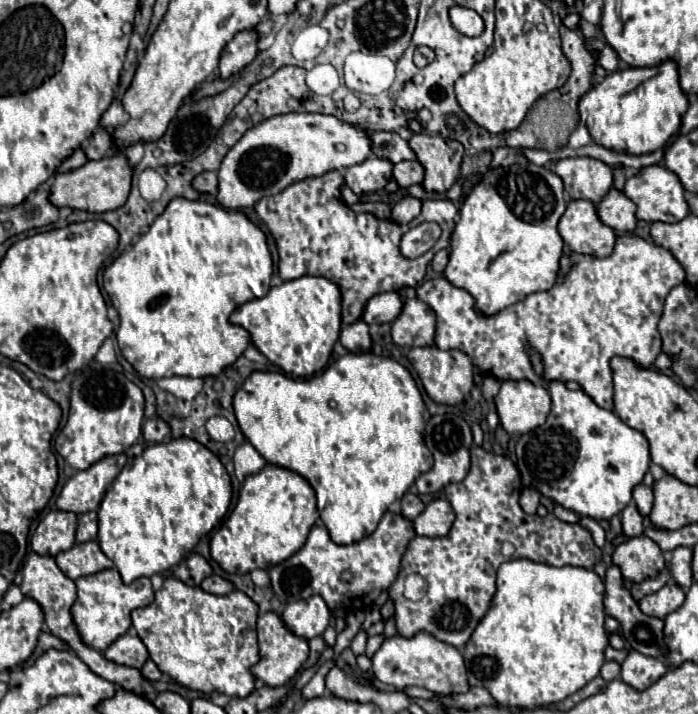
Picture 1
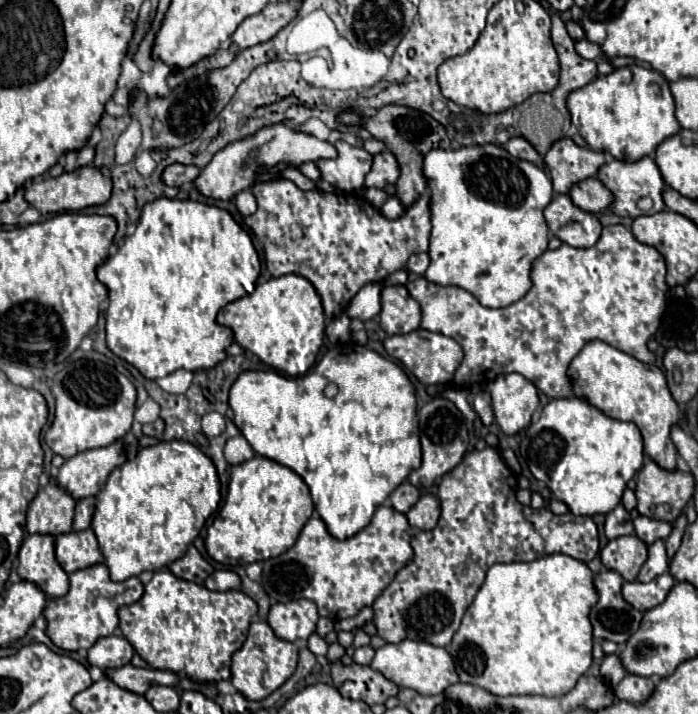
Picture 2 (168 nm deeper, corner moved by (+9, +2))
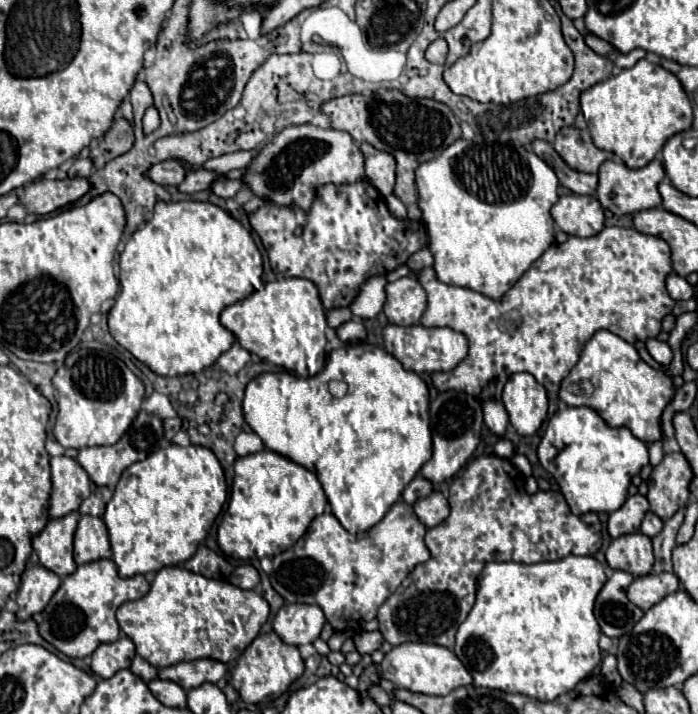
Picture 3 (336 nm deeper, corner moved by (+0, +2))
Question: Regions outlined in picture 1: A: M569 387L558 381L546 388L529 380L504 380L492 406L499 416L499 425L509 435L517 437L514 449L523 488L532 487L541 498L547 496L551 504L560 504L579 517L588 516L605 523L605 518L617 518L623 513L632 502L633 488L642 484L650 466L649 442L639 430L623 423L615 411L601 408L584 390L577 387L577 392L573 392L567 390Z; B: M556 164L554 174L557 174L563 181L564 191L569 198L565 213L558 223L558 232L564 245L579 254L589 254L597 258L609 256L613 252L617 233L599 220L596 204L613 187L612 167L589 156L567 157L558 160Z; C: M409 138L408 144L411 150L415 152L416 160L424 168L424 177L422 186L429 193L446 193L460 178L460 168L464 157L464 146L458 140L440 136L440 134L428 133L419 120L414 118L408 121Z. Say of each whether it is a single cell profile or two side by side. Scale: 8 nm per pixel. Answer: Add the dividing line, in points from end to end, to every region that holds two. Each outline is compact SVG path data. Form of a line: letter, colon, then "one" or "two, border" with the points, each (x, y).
A: two, border (547, 388), (551, 405), (546, 420), (535, 429), (516, 436)
B: two, border (569, 199), (587, 199), (595, 204)
C: one

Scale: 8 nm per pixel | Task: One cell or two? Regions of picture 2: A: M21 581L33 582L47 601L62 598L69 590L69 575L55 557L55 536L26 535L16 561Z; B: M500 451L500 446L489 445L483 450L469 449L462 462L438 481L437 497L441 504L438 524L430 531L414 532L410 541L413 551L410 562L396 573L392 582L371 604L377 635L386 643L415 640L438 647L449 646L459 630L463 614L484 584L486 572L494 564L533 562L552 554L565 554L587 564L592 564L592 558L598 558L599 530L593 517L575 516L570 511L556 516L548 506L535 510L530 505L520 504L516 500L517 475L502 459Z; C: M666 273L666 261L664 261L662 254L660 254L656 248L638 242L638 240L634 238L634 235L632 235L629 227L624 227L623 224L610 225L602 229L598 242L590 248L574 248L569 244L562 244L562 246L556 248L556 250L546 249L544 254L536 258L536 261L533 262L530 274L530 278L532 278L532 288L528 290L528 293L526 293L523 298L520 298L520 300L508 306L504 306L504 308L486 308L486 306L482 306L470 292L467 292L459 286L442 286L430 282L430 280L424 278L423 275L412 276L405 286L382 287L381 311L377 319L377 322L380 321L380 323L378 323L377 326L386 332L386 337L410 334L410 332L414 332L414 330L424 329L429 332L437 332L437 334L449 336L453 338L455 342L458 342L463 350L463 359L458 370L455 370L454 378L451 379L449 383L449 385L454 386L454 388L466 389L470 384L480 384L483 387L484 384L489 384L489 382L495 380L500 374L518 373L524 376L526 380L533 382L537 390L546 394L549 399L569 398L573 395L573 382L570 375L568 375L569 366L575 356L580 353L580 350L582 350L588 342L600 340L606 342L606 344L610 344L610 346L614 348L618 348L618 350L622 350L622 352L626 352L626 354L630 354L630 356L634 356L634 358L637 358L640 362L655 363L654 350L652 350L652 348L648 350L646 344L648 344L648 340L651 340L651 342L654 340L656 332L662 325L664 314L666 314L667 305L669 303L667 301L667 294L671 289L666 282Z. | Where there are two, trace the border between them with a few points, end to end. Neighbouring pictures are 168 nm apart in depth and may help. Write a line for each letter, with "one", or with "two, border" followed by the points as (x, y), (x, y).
A: one
B: one
C: two, border (405, 286), (407, 292), (421, 307), (421, 328)

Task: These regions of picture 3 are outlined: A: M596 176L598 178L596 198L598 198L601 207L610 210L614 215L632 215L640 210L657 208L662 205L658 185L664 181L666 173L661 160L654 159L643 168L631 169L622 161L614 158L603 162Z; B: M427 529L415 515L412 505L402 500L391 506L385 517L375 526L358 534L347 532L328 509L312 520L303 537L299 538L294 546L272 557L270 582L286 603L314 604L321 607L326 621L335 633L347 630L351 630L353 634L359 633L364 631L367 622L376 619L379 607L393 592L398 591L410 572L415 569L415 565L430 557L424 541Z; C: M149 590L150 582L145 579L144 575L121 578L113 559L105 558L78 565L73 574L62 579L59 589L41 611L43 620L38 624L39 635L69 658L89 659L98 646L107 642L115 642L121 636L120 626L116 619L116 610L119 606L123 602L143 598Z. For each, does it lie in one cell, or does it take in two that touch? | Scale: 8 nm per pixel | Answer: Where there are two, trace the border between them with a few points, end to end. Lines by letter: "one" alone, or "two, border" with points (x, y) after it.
A: one
B: one
C: one

